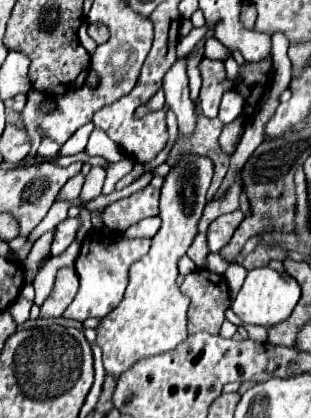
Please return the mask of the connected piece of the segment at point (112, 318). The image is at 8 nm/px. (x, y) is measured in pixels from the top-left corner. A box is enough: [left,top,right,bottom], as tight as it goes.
[96,154,214,380]

